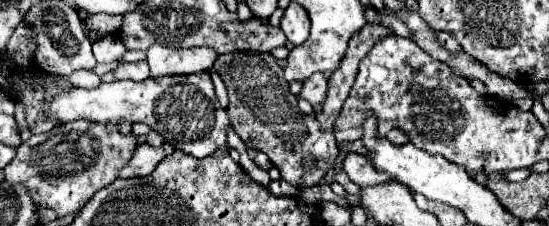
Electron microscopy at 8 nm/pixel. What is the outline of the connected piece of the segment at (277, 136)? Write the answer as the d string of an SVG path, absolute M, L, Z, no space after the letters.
M366 23L358 33L352 35L348 43L348 51L340 63L340 67L332 73L328 85L328 99L324 103L322 113L304 115L298 109L296 97L290 93L288 83L282 75L280 65L272 57L272 53L254 53L254 51L236 51L218 55L214 69L220 73L226 91L228 91L228 115L232 129L240 135L248 149L258 149L268 155L268 159L278 167L284 181L298 187L300 191L320 183L330 167L336 165L340 155L336 139L334 139L334 121L348 97L348 91L356 79L358 63L372 49L374 41L390 31L378 23Z

